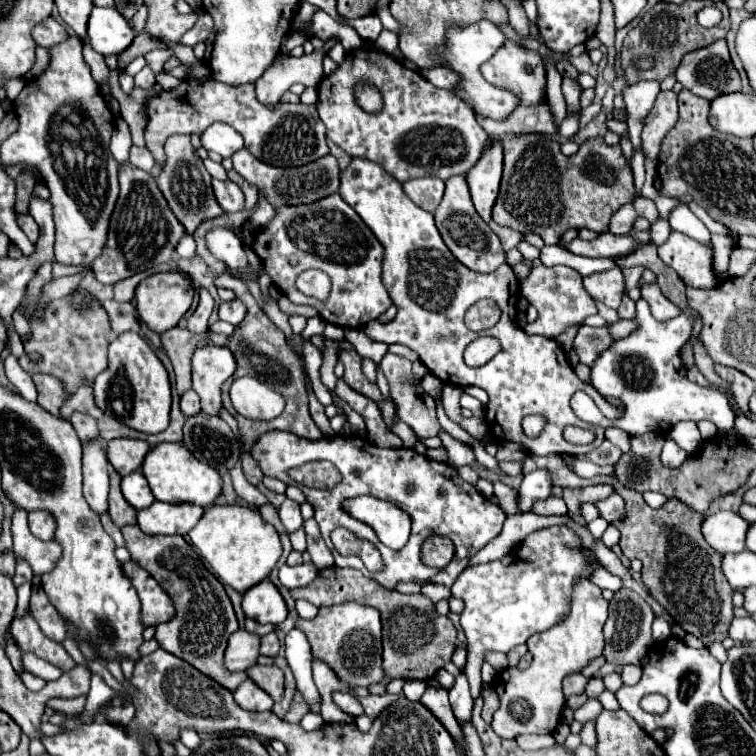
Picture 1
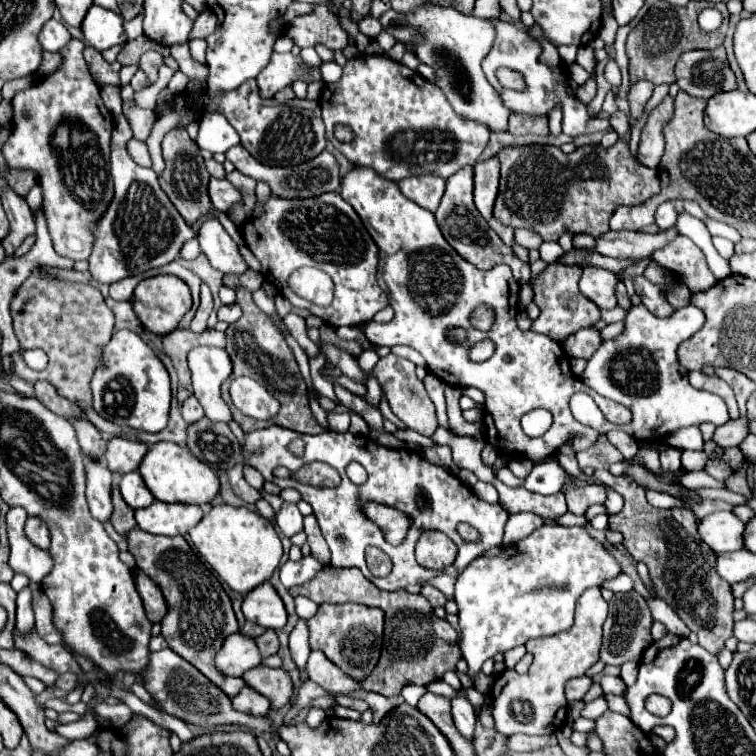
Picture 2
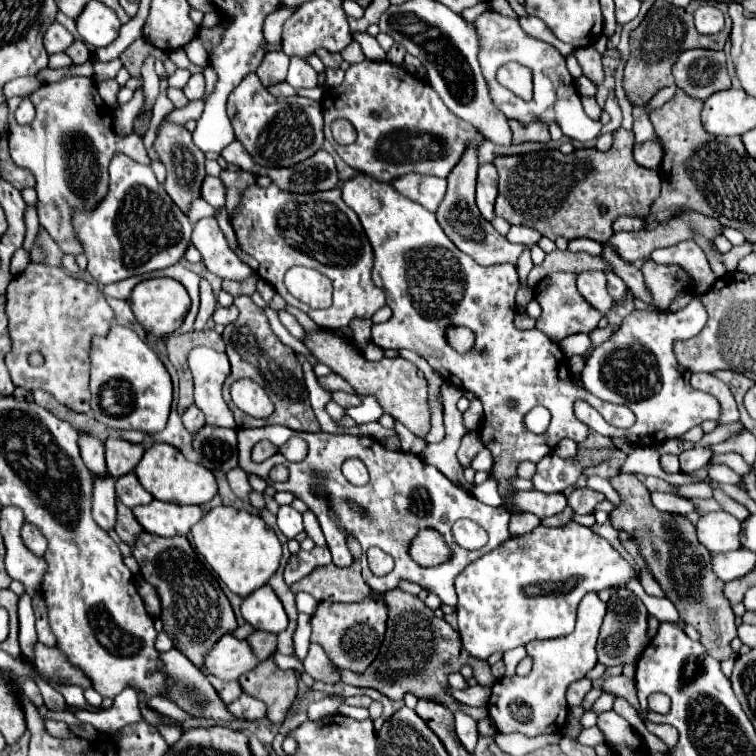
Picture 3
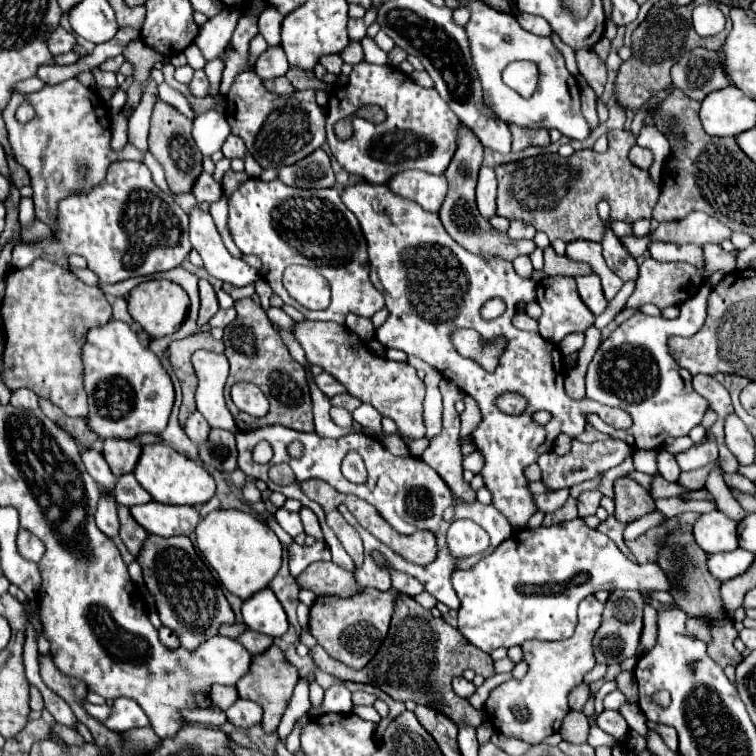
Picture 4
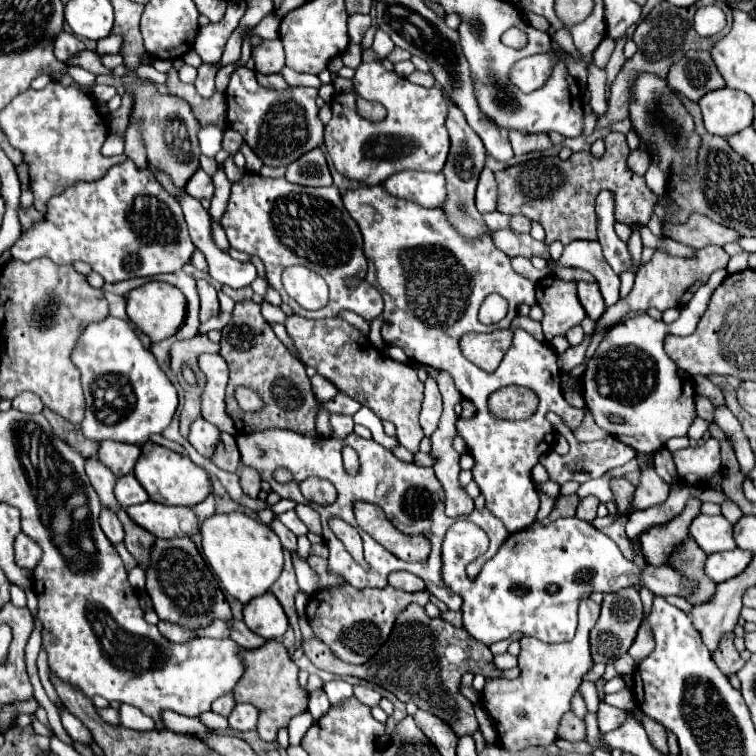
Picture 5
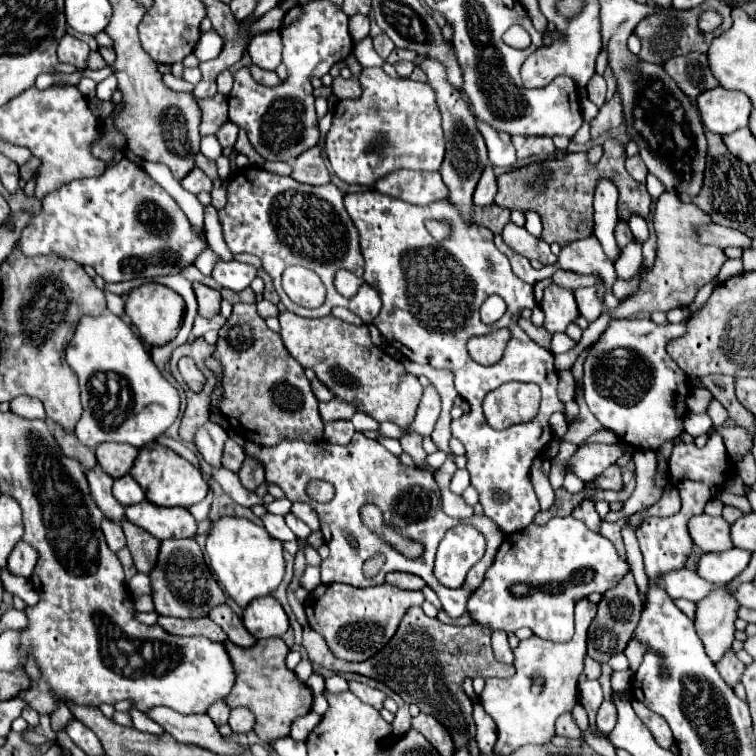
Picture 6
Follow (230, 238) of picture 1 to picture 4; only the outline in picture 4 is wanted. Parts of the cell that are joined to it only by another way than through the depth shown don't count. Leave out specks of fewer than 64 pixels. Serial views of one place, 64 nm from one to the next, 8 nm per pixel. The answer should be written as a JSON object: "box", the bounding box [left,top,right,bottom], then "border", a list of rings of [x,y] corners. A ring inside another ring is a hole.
{"box":[188,206,260,286],"border":[[[194,206],[188,212],[190,218],[190,242],[202,256],[204,268],[210,276],[228,282],[232,286],[248,286],[260,278],[260,274],[244,260],[232,258],[220,240],[220,234],[212,222],[210,212]]]}

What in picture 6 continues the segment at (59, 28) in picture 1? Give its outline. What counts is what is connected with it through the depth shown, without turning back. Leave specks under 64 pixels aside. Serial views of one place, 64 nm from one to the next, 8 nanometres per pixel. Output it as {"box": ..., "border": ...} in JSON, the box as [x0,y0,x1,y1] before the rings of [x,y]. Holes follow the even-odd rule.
{"box":[58,34,90,70],"border":[[[66,34],[60,44],[58,44],[58,58],[60,62],[68,62],[68,64],[74,64],[78,70],[84,70],[86,68],[86,62],[88,62],[88,54],[90,54],[90,48],[86,42]]]}

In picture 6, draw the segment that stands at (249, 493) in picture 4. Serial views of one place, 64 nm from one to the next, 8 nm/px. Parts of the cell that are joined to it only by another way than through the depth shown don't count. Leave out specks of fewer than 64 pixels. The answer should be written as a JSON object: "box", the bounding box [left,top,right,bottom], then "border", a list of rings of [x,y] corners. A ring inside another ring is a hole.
{"box":[238,456,264,490],"border":[[[246,456],[238,476],[248,490],[256,490],[256,486],[260,486],[264,482],[264,468],[254,456]]]}

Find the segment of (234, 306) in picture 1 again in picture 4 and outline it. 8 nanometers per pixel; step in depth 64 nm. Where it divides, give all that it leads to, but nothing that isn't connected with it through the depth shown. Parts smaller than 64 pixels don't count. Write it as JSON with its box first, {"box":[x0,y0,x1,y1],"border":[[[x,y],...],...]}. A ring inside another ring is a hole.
{"box":[208,308,236,328],"border":[[[230,308],[230,310],[218,310],[218,312],[212,316],[212,320],[208,322],[208,326],[210,326],[210,328],[224,328],[224,326],[228,326],[234,318],[236,318],[236,310],[234,310],[234,308]]]}

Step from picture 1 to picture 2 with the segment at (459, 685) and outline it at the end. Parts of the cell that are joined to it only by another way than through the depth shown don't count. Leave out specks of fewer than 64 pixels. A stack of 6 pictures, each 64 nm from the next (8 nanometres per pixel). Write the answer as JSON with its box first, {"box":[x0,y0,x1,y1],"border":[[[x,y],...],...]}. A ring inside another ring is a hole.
{"box":[452,696,476,742],"border":[[[458,696],[458,698],[452,700],[452,716],[454,716],[454,724],[456,724],[458,732],[468,742],[472,742],[472,738],[474,738],[474,726],[476,726],[474,706],[464,696]]]}

